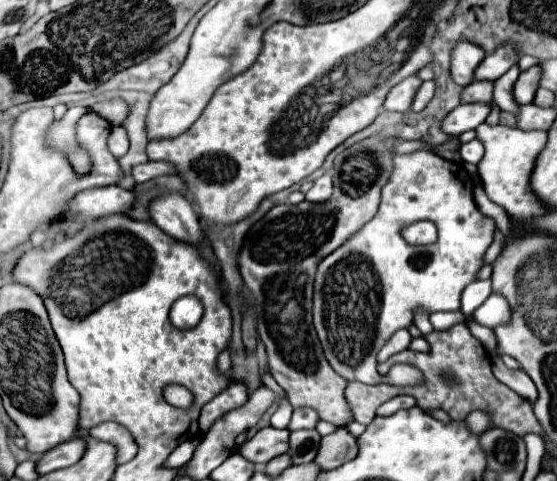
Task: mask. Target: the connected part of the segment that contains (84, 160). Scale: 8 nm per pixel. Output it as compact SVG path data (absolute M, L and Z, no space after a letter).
M71 106L63 118L55 120L53 126L49 126L47 130L47 146L53 148L53 150L61 150L73 170L77 170L77 174L87 174L89 170L89 156L85 156L85 150L81 150L81 146L77 146L77 138L75 138L75 132L77 132L77 120L89 112L87 108L83 106Z

